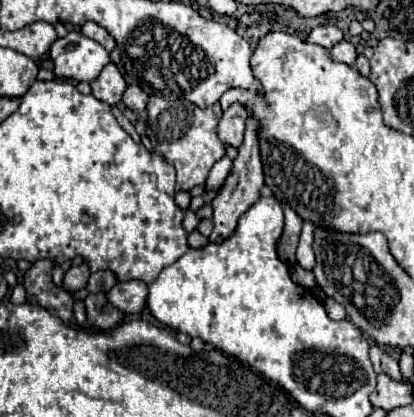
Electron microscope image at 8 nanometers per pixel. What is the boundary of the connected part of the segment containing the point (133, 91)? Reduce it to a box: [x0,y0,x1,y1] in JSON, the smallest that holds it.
[123,86,149,112]

